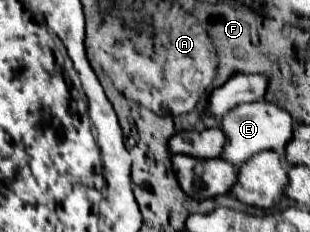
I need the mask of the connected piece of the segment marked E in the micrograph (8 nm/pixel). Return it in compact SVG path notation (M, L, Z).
M258 100L258 102L252 102L252 104L238 104L230 112L226 112L220 118L218 128L226 134L226 144L222 148L220 158L238 166L238 164L242 164L244 160L248 160L250 156L254 156L256 152L262 152L262 150L282 152L284 144L288 144L288 140L292 138L294 120L288 112L284 112L276 104L266 102L266 100Z

